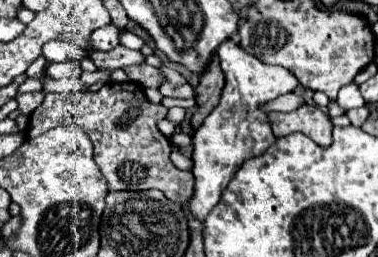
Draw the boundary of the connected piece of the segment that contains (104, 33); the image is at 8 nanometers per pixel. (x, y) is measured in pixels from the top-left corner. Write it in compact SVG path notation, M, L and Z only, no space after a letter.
M106 24L100 30L92 32L92 50L112 50L120 44L120 34L126 32L114 24Z

